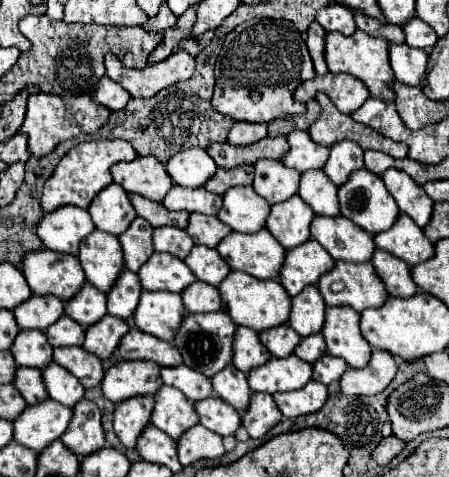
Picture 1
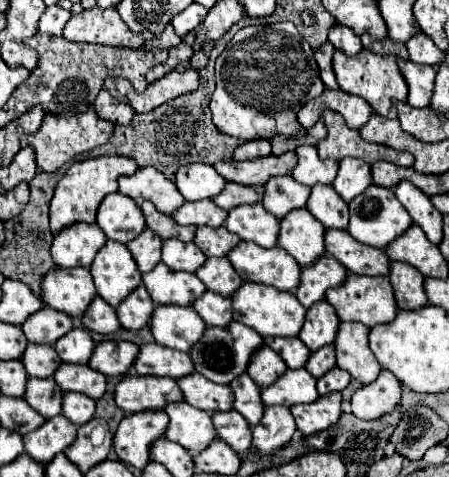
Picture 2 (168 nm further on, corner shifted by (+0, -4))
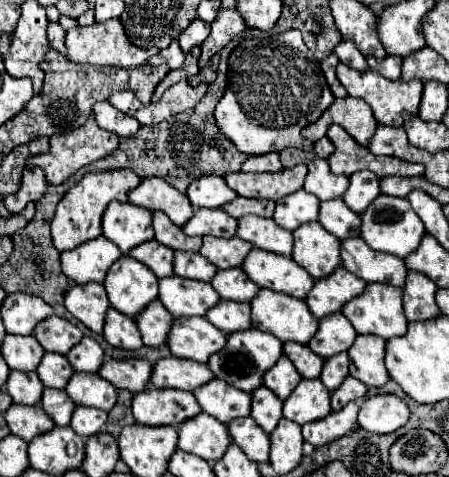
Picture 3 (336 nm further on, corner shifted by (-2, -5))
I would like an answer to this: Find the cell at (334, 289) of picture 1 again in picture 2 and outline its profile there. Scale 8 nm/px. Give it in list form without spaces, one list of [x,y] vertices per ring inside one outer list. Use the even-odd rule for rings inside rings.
[[[350,273],[342,287],[328,289],[326,301],[336,309],[340,321],[356,321],[356,323],[362,323],[370,329],[376,325],[386,325],[386,323],[394,321],[394,317],[398,313],[388,277],[366,277],[366,275]]]

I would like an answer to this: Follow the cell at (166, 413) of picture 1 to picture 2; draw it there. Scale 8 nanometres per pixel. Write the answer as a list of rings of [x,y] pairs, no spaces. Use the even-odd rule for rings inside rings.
[[[186,401],[166,405],[166,413],[170,417],[170,425],[166,431],[166,439],[180,443],[190,453],[204,451],[216,437],[212,415],[208,411],[200,411]]]

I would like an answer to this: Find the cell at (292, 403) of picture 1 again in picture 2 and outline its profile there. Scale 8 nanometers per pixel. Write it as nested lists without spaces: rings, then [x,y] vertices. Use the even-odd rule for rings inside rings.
[[[332,393],[328,397],[320,397],[314,403],[308,405],[294,405],[290,411],[296,419],[296,427],[304,435],[314,435],[320,433],[328,427],[332,427],[340,415],[342,415],[342,395]]]

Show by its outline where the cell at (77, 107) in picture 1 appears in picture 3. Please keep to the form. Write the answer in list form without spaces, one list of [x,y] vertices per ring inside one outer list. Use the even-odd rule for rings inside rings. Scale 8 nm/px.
[[[90,116],[86,120],[84,126],[72,130],[72,132],[66,132],[66,134],[54,134],[50,136],[50,150],[46,154],[38,154],[38,156],[30,156],[26,160],[26,166],[30,168],[42,168],[48,182],[50,184],[62,184],[68,176],[72,176],[76,170],[80,170],[82,166],[98,160],[98,158],[104,158],[108,154],[112,154],[114,150],[118,148],[118,136],[114,132],[108,132],[108,130],[102,130],[96,122],[94,122],[94,116]]]

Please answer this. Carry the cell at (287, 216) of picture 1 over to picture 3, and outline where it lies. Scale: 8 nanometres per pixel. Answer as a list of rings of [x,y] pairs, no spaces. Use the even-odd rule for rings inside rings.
[[[306,222],[298,226],[294,232],[294,250],[292,258],[314,278],[324,278],[332,274],[340,266],[340,240],[334,238],[334,234],[328,234],[328,230],[320,222]]]

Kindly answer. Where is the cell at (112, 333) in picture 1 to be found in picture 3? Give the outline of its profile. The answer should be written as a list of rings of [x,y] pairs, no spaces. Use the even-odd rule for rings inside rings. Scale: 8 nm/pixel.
[[[144,358],[130,360],[106,360],[100,366],[100,376],[106,378],[116,388],[126,388],[132,394],[142,392],[150,380],[152,364]]]

